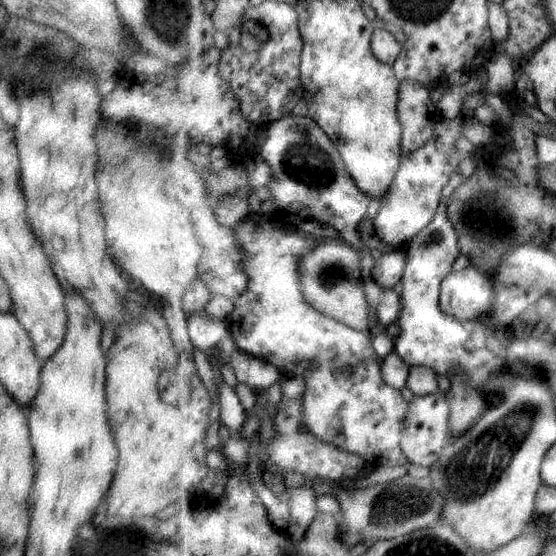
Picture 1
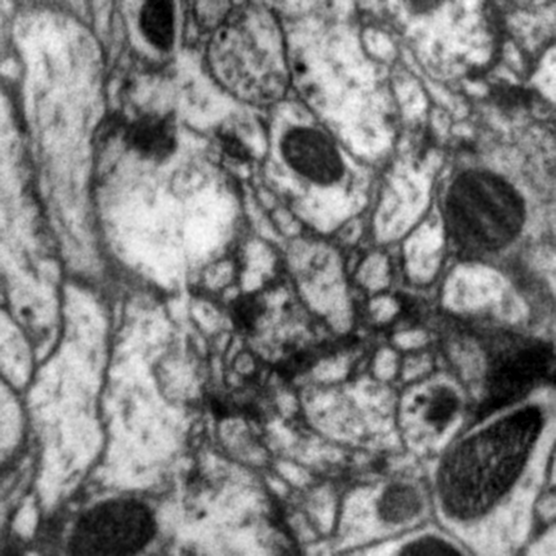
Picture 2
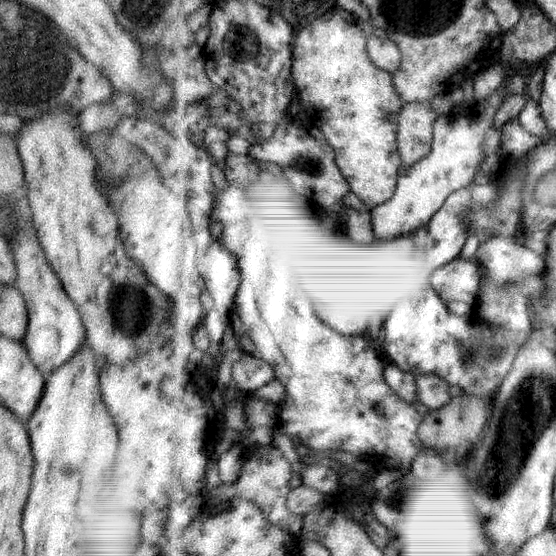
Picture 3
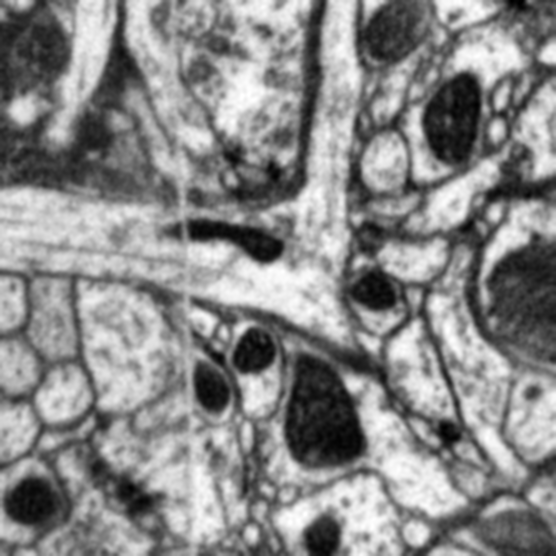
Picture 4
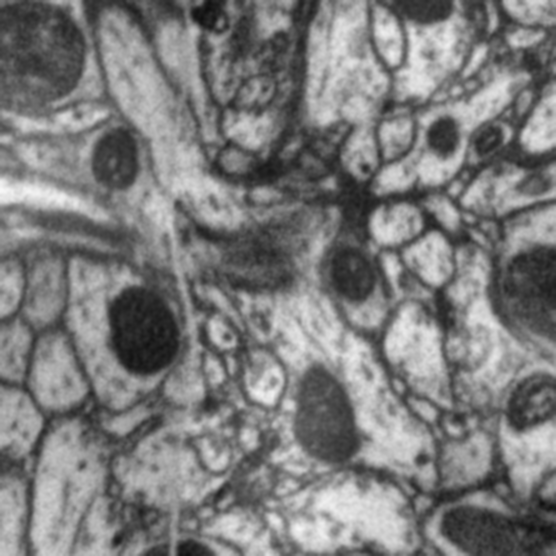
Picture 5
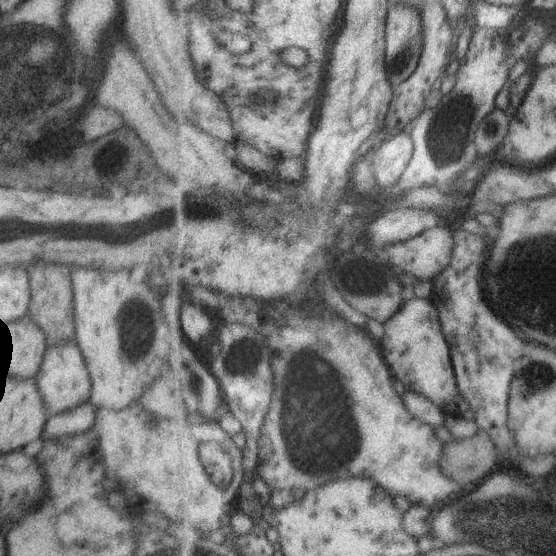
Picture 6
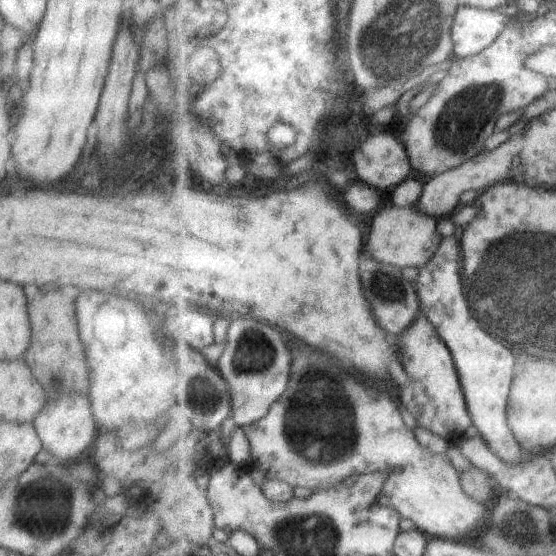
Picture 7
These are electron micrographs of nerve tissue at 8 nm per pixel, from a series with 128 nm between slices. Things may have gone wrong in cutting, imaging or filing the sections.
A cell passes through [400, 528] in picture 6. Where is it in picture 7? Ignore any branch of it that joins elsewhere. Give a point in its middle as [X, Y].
[323, 542]

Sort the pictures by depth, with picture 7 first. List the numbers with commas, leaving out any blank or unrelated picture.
7, 4, 6, 5, 3, 1, 2

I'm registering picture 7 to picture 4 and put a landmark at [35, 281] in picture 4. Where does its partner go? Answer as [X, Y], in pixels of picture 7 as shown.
[29, 285]

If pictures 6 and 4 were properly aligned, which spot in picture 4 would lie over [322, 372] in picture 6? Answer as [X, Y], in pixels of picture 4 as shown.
[323, 375]

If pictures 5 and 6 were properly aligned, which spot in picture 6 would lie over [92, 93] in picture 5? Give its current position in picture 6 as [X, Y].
[91, 106]

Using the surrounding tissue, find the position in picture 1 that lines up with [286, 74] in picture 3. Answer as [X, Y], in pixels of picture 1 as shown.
[295, 64]

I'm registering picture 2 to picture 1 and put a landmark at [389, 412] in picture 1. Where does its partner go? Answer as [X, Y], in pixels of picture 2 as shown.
[391, 411]

